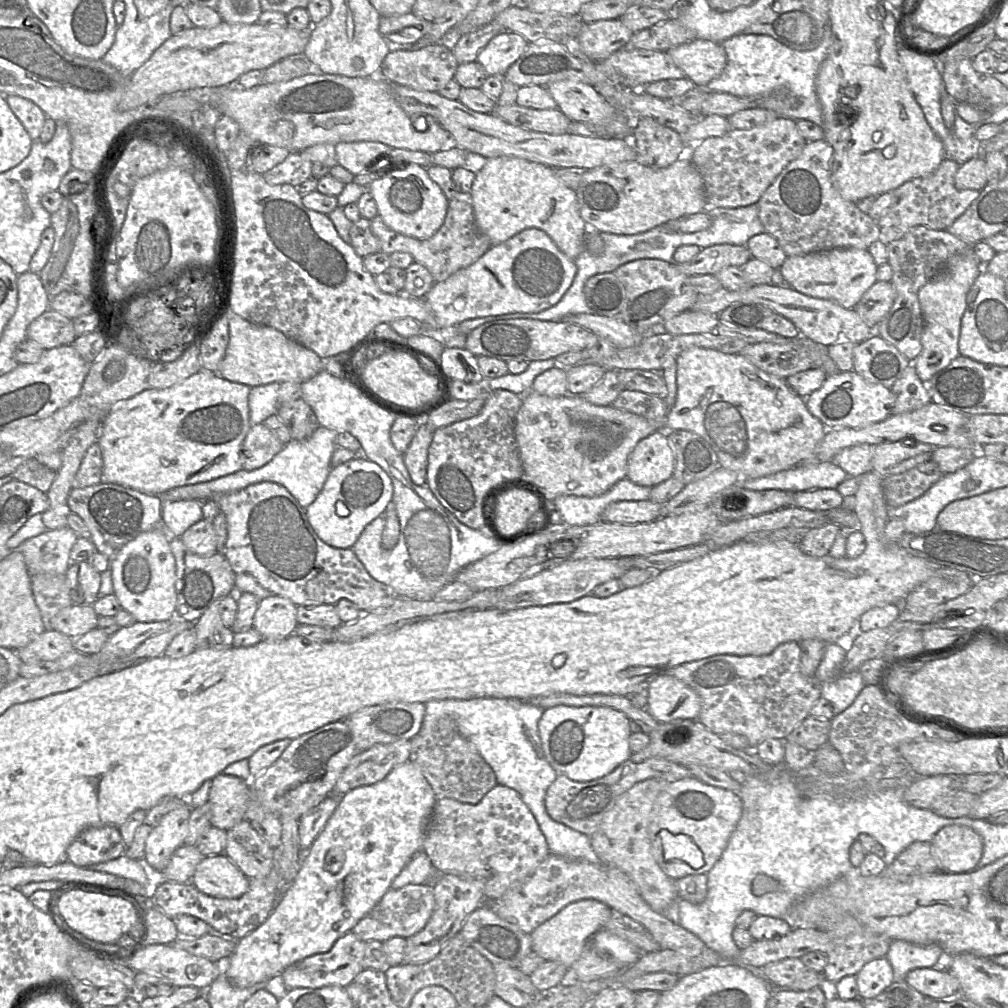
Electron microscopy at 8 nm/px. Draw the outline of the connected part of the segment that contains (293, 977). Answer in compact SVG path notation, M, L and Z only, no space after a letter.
M350 931L340 937L328 952L308 956L288 966L281 974L287 990L334 985L347 987L363 971L362 960L365 943Z

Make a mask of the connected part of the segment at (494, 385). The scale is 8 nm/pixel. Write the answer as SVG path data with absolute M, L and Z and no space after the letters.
M555 359L532 361L528 368L520 374L507 373L498 378L484 377L478 384L481 384L482 392L491 393L498 389L504 389L524 396L531 390L532 384L538 375L556 366Z

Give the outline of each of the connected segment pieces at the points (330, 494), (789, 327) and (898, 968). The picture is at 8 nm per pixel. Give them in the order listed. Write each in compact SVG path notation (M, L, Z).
M357 458L331 469L316 500L305 511L310 525L322 541L336 548L352 548L365 527L384 515L392 497L393 485L388 474L371 460Z
M736 302L718 314L718 317L733 327L761 329L787 338L799 335L792 321L761 304Z
M893 940L885 955L889 961L894 981L904 981L907 973L916 968L946 969L947 954L937 944L917 945L904 940Z

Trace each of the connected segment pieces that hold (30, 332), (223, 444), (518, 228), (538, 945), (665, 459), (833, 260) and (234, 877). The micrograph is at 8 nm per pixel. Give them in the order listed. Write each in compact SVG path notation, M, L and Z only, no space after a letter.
M52 309L36 318L27 329L27 339L36 341L44 349L70 345L76 338L73 319Z
M201 369L198 373L171 387L165 389L147 389L118 403L104 419L97 440L103 459L101 483L121 485L144 494L162 494L172 488L208 482L241 470L241 446L252 427L248 404L250 390L251 387L248 385L228 381L217 373Z
M511 156L476 158L475 161L480 159L482 162L472 163L475 179L471 196L476 224L488 236L491 244L503 243L525 229L536 228L544 231L568 258L575 260L585 249L588 231L587 224L580 215L575 191L557 178L552 167L544 164Z
M595 899L573 902L530 933L532 952L545 961L559 962L571 968L589 945L590 938L604 929L614 913L608 905Z
M656 431L633 449L628 460L627 478L647 487L654 487L672 477L675 456L666 432Z
M843 248L788 256L779 268L781 284L805 295L833 301L853 309L863 294L877 282L878 266L867 249Z
M225 855L204 857L191 883L202 893L217 898L239 898L247 892L249 879Z

